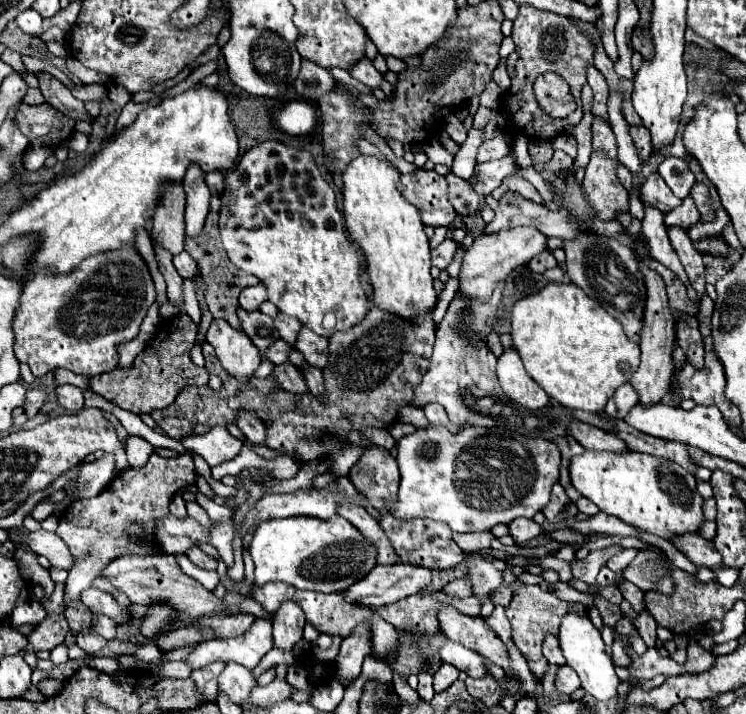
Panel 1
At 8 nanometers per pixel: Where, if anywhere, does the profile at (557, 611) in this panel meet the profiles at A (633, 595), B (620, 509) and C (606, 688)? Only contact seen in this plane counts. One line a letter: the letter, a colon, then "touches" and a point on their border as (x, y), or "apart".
A: apart
B: apart
C: touches (566, 614)

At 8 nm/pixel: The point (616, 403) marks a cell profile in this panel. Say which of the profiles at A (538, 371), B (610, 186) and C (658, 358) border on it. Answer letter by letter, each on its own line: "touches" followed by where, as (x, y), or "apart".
A: touches (613, 394)
B: apart
C: touches (636, 390)

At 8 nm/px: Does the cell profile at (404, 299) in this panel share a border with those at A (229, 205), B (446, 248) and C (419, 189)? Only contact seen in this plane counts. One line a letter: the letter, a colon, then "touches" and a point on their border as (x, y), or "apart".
A: touches (346, 227)
B: touches (430, 257)
C: touches (410, 202)

